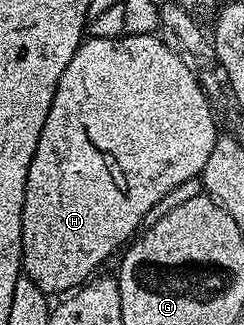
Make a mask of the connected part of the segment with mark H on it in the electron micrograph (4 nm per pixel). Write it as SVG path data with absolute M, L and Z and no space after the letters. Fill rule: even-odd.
M124 34L119 38L88 38L81 41L70 64L66 64L66 72L62 72L62 80L58 80L58 88L54 92L54 100L50 104L50 112L42 128L42 136L38 136L38 148L34 152L34 160L30 160L22 208L23 273L30 280L34 280L34 284L38 284L38 288L42 288L49 296L55 296L55 294L64 296L83 286L99 271L96 269L116 249L119 251L125 244L133 241L134 235L144 226L146 212L150 212L150 208L154 208L154 204L158 204L158 200L162 200L162 196L166 196L170 188L178 188L178 184L183 184L185 180L197 177L201 173L218 135L216 122L218 123L217 115L213 111L211 102L204 95L204 90L200 87L197 71L195 69L192 71L160 39L160 36Z

